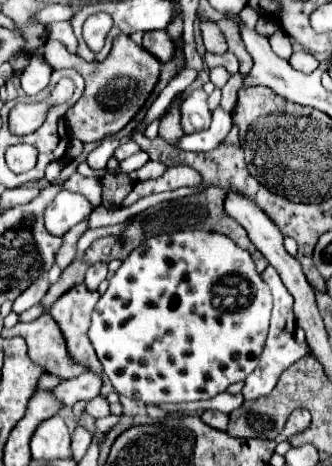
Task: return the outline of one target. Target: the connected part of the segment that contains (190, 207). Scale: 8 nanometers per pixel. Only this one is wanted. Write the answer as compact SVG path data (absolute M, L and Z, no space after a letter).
M210 186L206 192L192 196L192 198L182 198L182 200L174 200L174 202L162 202L142 214L138 214L130 226L126 226L120 236L104 236L92 242L92 246L86 252L92 252L92 264L96 262L110 262L112 258L120 258L124 260L136 246L140 246L140 242L144 242L150 236L158 236L158 234L172 234L178 230L208 230L208 232L220 232L228 238L232 238L238 246L242 246L244 250L250 252L252 260L256 262L256 270L262 274L264 268L268 266L266 258L252 246L250 238L246 236L246 230L240 228L240 224L230 218L224 210L224 200L226 200L226 190L218 188L218 186Z

